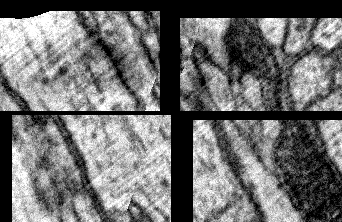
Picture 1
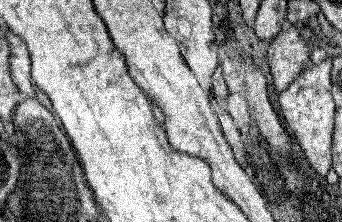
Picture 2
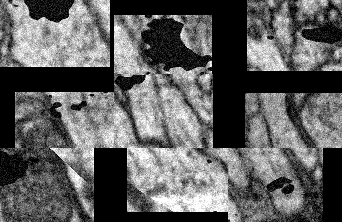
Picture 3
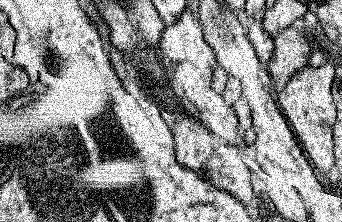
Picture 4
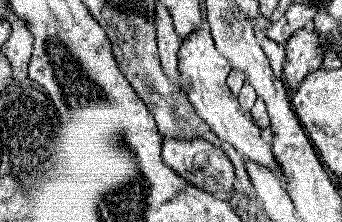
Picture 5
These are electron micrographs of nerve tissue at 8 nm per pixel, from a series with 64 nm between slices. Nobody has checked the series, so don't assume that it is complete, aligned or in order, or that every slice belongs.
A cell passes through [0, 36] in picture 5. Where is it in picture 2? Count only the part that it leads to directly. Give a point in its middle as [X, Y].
[19, 62]

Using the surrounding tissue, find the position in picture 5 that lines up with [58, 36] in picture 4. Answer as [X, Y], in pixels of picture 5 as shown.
[72, 41]

